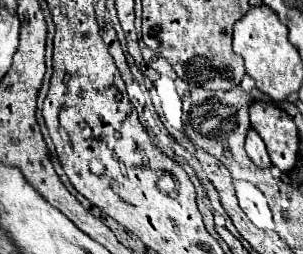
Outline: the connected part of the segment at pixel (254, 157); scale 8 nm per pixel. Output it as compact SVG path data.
M253 129L247 133L245 151L247 151L249 159L251 159L257 167L271 167L271 159L269 159L269 155L267 155L265 143L263 143L263 139L257 135L257 131L253 131Z

